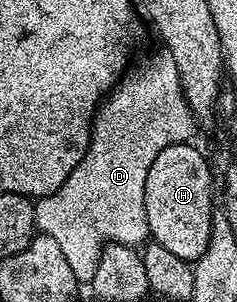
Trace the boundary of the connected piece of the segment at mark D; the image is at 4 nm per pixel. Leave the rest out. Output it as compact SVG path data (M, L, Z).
M158 52L154 58L149 58L145 66L137 71L126 73L121 81L109 91L107 97L97 107L89 132L89 147L83 160L59 184L53 194L36 199L33 215L37 221L36 229L40 233L51 236L55 244L67 256L67 265L75 272L78 283L92 283L95 268L99 268L101 251L111 242L124 246L140 247L149 238L149 225L143 192L147 188L147 168L171 144L189 142L192 139L195 119L190 110L185 93L181 91L179 76L175 64L164 53Z

